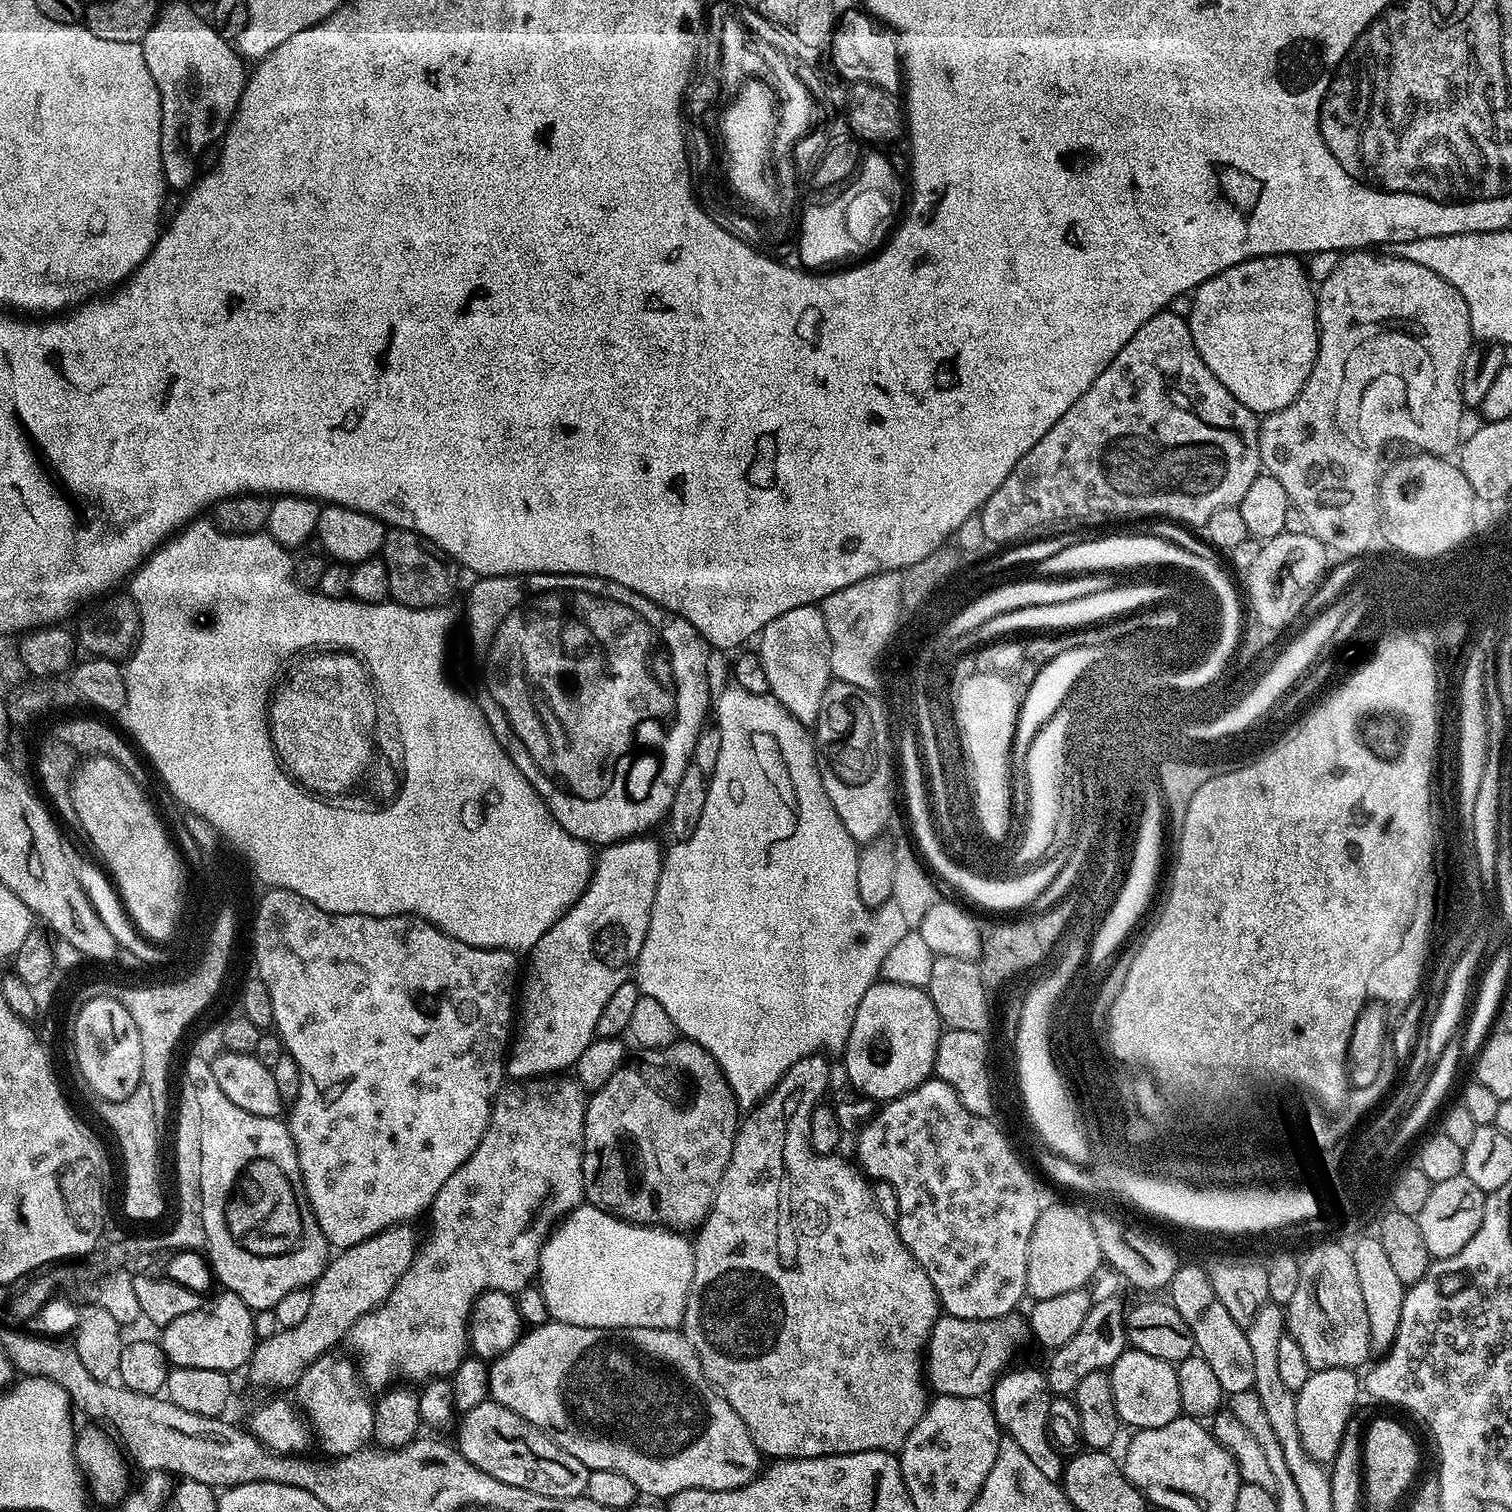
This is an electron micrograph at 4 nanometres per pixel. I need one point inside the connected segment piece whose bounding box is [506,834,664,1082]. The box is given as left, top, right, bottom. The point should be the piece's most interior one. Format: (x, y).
(589, 952)

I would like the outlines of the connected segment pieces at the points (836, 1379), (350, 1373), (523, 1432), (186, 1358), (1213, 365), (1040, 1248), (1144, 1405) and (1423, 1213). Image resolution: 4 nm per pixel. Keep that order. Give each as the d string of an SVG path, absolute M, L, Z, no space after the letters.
M813 1054L794 1062L771 1092L745 1115L748 1117L745 1120L743 1117L712 1207L694 1236L694 1278L686 1294L682 1325L704 1377L730 1402L734 1414L742 1418L757 1452L776 1460L805 1460L855 1452L899 1453L910 1430L914 1430L930 1403L930 1392L926 1387L926 1349L932 1327L942 1315L934 1282L930 1282L926 1270L922 1270L914 1254L910 1254L900 1241L900 1231L895 1223L888 1221L875 1208L872 1190L864 1173L855 1163L847 1164L840 1154L820 1156L810 1146L810 1114L825 1099L824 1091L828 1088L828 1064L822 1057Z
M324 1353L307 1367L296 1384L294 1396L307 1416L309 1423L320 1434L323 1446L339 1458L356 1453L367 1447L372 1440L373 1414L375 1407L369 1400L367 1389L361 1380L357 1365L350 1359L338 1354Z
M486 1399L474 1410L459 1417L460 1429L456 1432L455 1447L478 1470L498 1478L498 1482L510 1482L510 1486L522 1486L522 1490L534 1490L534 1494L546 1494L550 1498L574 1498L588 1490L590 1469L574 1454L562 1450L543 1428L526 1422L514 1410L502 1406L494 1399Z
M227 1290L221 1293L221 1296L214 1297L209 1304L208 1301L201 1303L198 1310L182 1314L182 1318L174 1318L174 1322L163 1325L162 1347L169 1365L232 1374L235 1373L235 1368L240 1368L243 1364L245 1367L251 1361L252 1351L258 1343L253 1309L248 1308L246 1302L238 1298L238 1294Z
M1259 256L1253 260L1230 266L1219 272L1214 278L1210 278L1196 287L1195 293L1191 297L1191 300L1193 299L1192 309L1186 312L1190 334L1194 338L1194 346L1202 358L1202 362L1206 362L1206 366L1210 366L1214 378L1218 378L1218 382L1222 382L1222 386L1226 386L1226 390L1230 390L1230 394L1234 394L1234 398L1238 398L1238 402L1242 402L1242 406L1246 406L1257 414L1277 412L1290 406L1290 402L1296 400L1296 395L1303 390L1304 383L1310 378L1316 361L1316 352L1320 348L1320 334L1316 323L1317 293L1314 291L1313 281L1310 279L1305 265L1299 264L1298 261L1296 256Z
M1068 1204L1041 1207L1038 1222L1034 1222L1034 1232L1030 1234L1026 1270L1027 1295L1037 1301L1078 1290L1091 1285L1092 1275L1099 1268L1102 1268L1102 1257L1091 1219Z
M1129 1347L1112 1364L1110 1369L1114 1406L1120 1415L1121 1425L1129 1429L1157 1428L1166 1426L1171 1420L1181 1415L1178 1398L1178 1378L1175 1367L1162 1358L1142 1354L1142 1350Z
M1463 1174L1433 1184L1430 1198L1426 1198L1426 1206L1422 1206L1422 1210L1415 1216L1418 1230L1422 1230L1422 1239L1426 1242L1426 1250L1433 1258L1450 1258L1458 1254L1458 1250L1462 1250L1470 1238L1474 1238L1482 1226L1485 1199L1486 1193L1478 1190L1478 1186L1474 1186L1474 1182L1470 1182L1470 1178Z

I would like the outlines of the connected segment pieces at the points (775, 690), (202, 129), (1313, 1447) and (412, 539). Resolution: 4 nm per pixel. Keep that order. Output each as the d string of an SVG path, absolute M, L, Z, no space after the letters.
M815 604L798 606L798 610L786 610L782 618L774 618L774 622L767 624L760 632L758 651L762 670L766 670L766 682L771 696L798 723L815 725L822 698L834 679L832 643L828 637L823 607Z
M168 4L165 8L163 5L159 9L156 21L152 23L152 29L148 31L146 38L142 41L142 47L146 58L146 66L150 70L152 84L158 86L158 94L160 95L160 161L164 167L164 182L171 191L173 188L174 191L180 192L179 194L184 194L191 189L198 179L199 156L207 147L219 145L223 141L224 133L227 132L230 122L234 118L236 107L242 98L242 90L246 79L246 68L244 72L245 61L239 51L229 41L220 37L212 28L211 23L205 17L203 20L188 4Z
M1322 1368L1306 1378L1306 1386L1295 1392L1298 1406L1298 1434L1302 1434L1302 1446L1310 1458L1332 1462L1343 1440L1348 1420L1354 1415L1352 1407L1356 1395L1362 1392L1362 1384L1356 1381L1357 1373L1351 1368Z
M389 527L384 533L382 559L390 570L391 599L408 608L439 608L447 605L456 592L461 569L455 560L432 540L405 528Z

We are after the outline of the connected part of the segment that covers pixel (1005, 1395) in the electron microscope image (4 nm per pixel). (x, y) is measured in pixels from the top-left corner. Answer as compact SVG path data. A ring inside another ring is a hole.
M1014 1368L1005 1371L990 1393L990 1403L1000 1424L1001 1433L1007 1439L1018 1442L1022 1450L1026 1450L1030 1462L1038 1466L1041 1474L1059 1481L1063 1477L1066 1460L1052 1445L1052 1439L1048 1436L1048 1415L1053 1397L1050 1395L1045 1373L1036 1368Z

